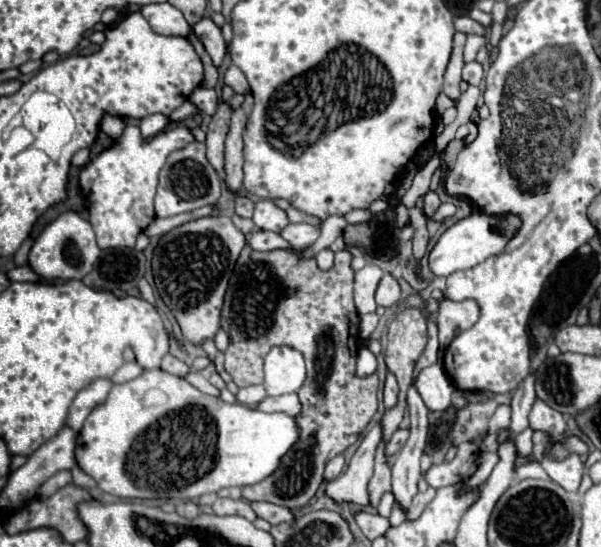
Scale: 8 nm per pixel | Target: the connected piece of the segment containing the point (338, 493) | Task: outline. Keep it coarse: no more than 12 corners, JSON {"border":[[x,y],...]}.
{"border":[[379,423],[361,439],[347,471],[327,483],[337,503],[369,505],[367,483],[375,449]]}

